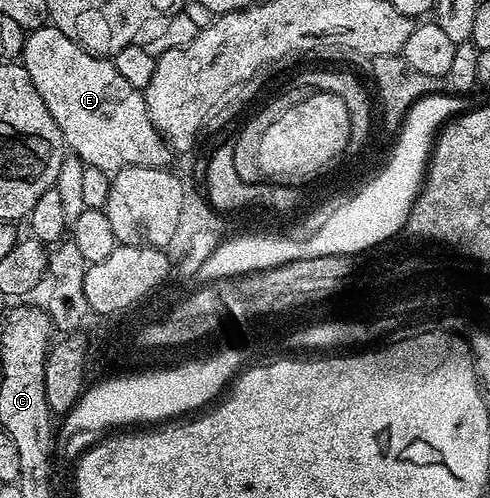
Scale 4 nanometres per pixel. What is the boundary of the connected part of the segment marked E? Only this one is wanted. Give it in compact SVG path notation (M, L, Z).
M50 24L30 31L23 45L21 64L33 80L33 88L45 100L50 115L61 128L64 145L82 159L84 165L112 174L126 167L168 167L173 150L162 134L155 129L149 116L146 95L135 90L119 72L112 59L90 54L60 29Z

